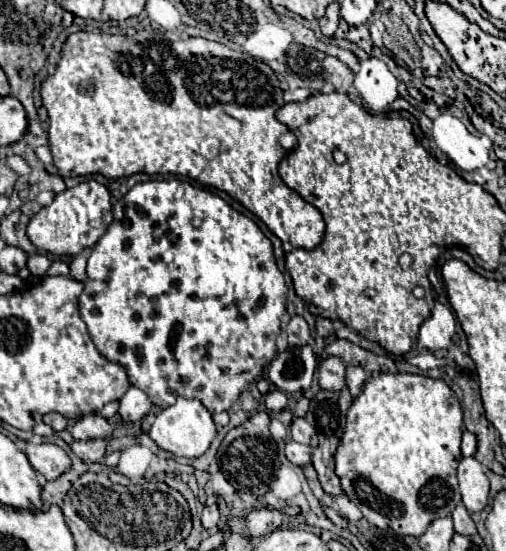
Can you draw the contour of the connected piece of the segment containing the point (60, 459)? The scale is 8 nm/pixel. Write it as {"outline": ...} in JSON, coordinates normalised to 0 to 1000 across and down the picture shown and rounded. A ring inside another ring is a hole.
{"outline":[[[51,804],[51,826],[63,840],[63,848],[87,862],[95,873],[119,866],[123,858],[130,858],[142,844],[138,829],[130,826],[130,819],[107,804]]]}

